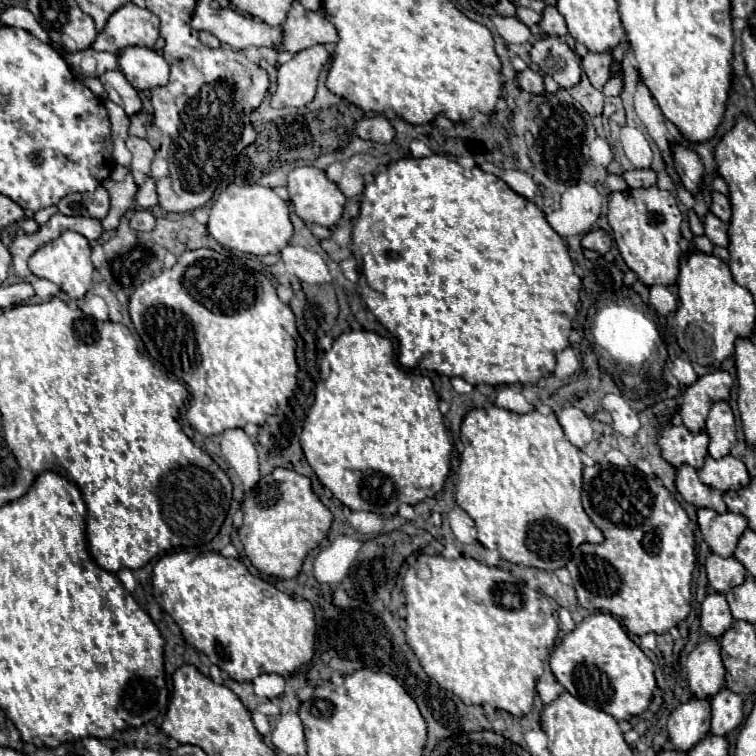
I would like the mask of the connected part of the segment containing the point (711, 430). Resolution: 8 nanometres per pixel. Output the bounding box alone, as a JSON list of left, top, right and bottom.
[706,402,736,460]

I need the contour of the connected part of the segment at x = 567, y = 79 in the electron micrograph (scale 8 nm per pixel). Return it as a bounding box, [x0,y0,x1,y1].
[530,36,580,88]

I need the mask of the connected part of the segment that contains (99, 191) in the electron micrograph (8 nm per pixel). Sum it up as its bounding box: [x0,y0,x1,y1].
[58,186,110,218]

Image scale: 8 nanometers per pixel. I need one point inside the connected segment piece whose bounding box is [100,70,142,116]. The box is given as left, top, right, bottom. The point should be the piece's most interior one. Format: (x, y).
(119, 91)

